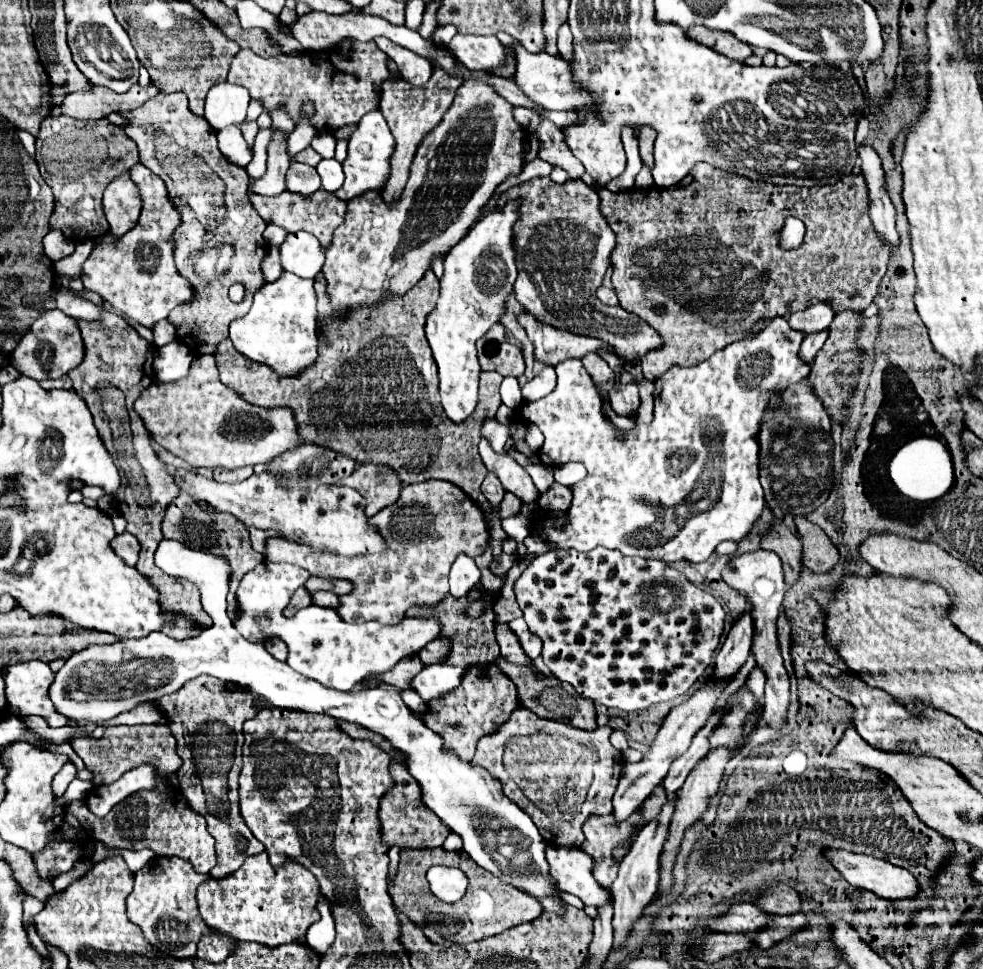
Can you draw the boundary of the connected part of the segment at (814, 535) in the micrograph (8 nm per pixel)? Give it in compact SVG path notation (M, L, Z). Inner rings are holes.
M805 516L795 518L797 534L803 544L803 566L813 572L829 572L839 562L839 550L827 538L827 534L811 524Z

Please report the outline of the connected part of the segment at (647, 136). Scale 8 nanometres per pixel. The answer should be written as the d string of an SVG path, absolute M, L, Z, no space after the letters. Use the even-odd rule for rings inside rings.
M643 128L639 134L639 154L643 164L647 164L649 168L653 168L653 140L657 138L657 134L653 132L653 128Z

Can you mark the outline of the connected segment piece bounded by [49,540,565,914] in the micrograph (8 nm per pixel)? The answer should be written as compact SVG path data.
M163 540L155 552L155 566L161 568L165 574L169 576L181 576L187 578L195 584L199 584L199 592L201 592L201 604L205 608L205 612L213 618L213 628L201 632L201 636L193 638L193 640L173 640L173 638L165 638L165 640L155 640L153 636L147 636L143 640L139 640L139 656L133 656L131 660L121 660L121 662L111 662L105 658L105 646L91 646L87 648L87 684L95 686L99 690L79 690L75 684L53 684L49 690L49 696L55 704L55 708L65 714L71 724L81 722L81 720L89 720L89 722L101 722L101 720L111 720L117 714L131 710L133 706L137 706L137 700L129 700L127 696L113 696L113 692L103 692L103 690L161 690L163 694L171 694L177 692L187 680L197 678L201 674L211 674L217 676L221 680L231 680L237 686L243 686L245 690L257 692L259 696L263 696L271 706L275 708L285 708L285 710L295 710L295 712L309 712L309 714L327 714L333 716L335 720L345 720L345 722L353 722L359 724L375 734L381 734L391 748L399 750L405 766L409 770L409 774L413 774L413 778L417 780L417 784L421 786L421 802L435 812L435 816L441 820L441 824L445 824L445 828L449 828L449 832L455 832L457 836L461 836L463 840L463 852L467 852L481 868L489 870L493 876L497 876L499 880L515 886L515 888L523 888L527 890L533 898L537 898L543 906L543 910L555 912L555 914L563 914L563 902L557 896L559 890L555 890L553 882L549 880L549 866L545 860L545 844L543 838L537 830L537 826L533 824L533 820L513 802L509 800L503 790L501 790L501 782L485 768L475 766L467 760L461 760L453 750L445 750L443 740L437 732L429 730L423 720L401 700L401 694L397 688L387 686L387 688L373 688L373 690L361 690L361 692L339 692L333 688L325 688L321 682L301 676L299 672L295 672L293 668L289 668L289 664L275 660L263 644L255 644L245 640L233 626L233 622L227 616L227 590L229 590L229 564L223 558L213 556L211 552L201 552L201 550L191 550L185 544L177 544L177 540Z

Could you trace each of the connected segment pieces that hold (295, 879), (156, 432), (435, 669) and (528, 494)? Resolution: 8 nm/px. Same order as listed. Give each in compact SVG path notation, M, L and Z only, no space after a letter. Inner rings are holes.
M267 852L249 856L235 874L223 880L211 878L197 890L201 918L209 928L221 930L233 940L257 942L267 948L277 948L305 938L307 928L321 918L315 908L319 898L319 884L311 872L293 862L273 868Z
M211 354L195 356L189 374L183 380L177 382L153 382L141 396L135 400L135 412L145 420L147 432L151 432L153 440L167 448L171 454L183 458L193 468L241 468L247 464L269 464L273 458L283 454L285 450L291 450L299 444L297 434L297 422L289 408L275 408L265 410L257 408L249 402L245 402L241 396L237 396L231 388L221 384L219 372L215 366L215 358Z
M425 666L423 672L419 672L413 682L411 688L423 698L423 700L437 700L445 694L449 694L449 690L461 686L461 680L465 676L467 668L453 668L453 666Z
M481 440L479 454L487 472L493 472L507 492L515 494L525 504L531 504L539 498L531 476L509 454L495 454L487 440Z

